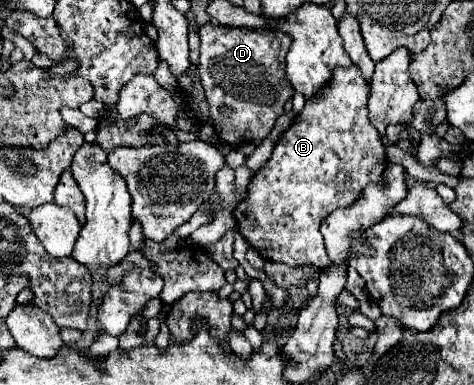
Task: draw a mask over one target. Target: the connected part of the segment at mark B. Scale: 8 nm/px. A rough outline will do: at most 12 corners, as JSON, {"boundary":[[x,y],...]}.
{"boundary":[[357,66],[335,68],[235,206],[291,268],[333,266],[321,222],[381,182]]}

